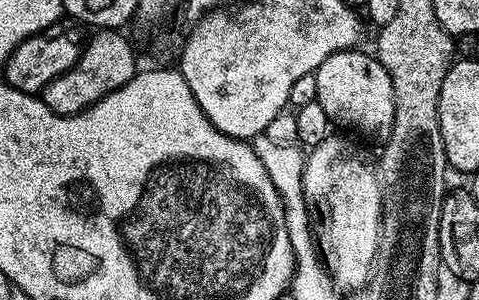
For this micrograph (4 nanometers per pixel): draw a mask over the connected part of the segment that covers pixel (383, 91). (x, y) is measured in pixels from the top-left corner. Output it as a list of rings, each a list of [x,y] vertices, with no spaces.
[[[352,49],[349,51],[334,51],[315,71],[317,81],[317,93],[315,98],[325,109],[325,113],[331,118],[332,124],[343,127],[352,127],[371,139],[386,141],[393,129],[393,117],[395,116],[395,94],[393,93],[393,81],[389,81],[389,73],[380,65],[374,54],[363,52],[363,49]]]

